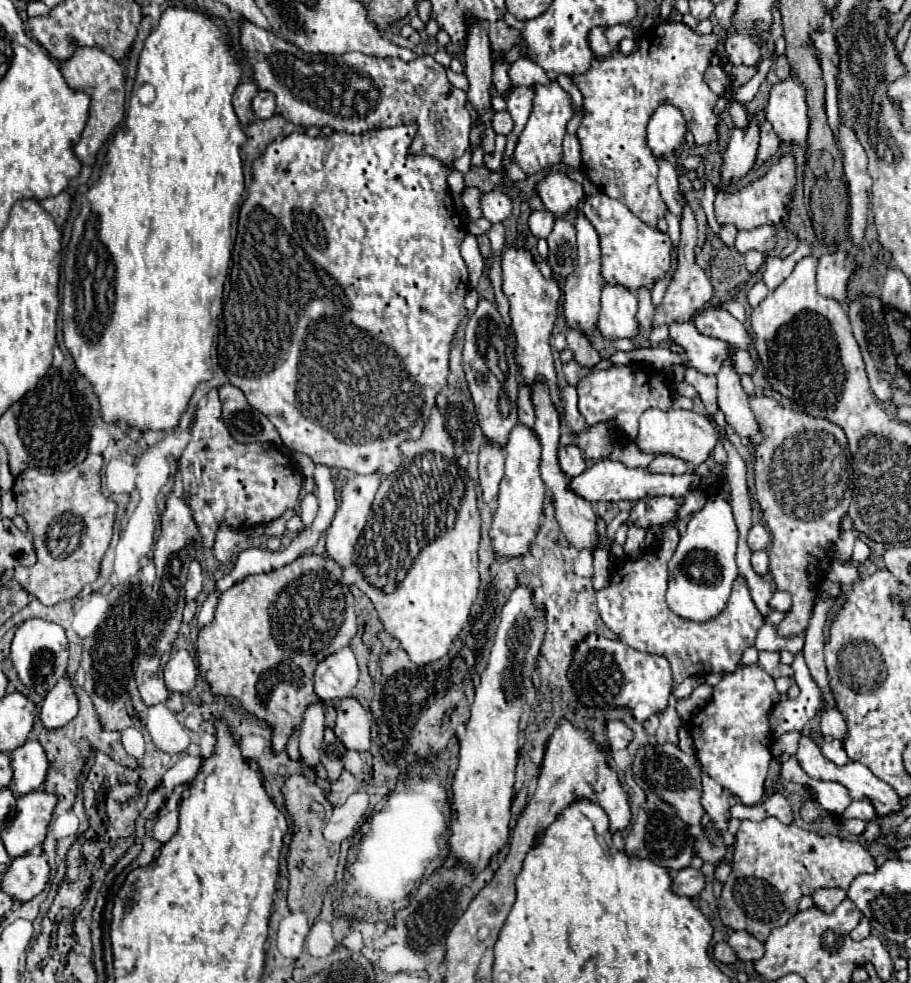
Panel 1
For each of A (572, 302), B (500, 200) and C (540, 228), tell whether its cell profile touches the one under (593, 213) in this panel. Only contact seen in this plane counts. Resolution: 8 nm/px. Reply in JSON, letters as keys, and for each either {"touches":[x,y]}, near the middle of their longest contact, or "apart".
{"A":{"touches":[599,242]},"B":"apart","C":"apart"}

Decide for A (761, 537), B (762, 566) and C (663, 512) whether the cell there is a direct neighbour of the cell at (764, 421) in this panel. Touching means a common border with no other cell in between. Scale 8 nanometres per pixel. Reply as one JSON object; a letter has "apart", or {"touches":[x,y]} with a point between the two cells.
{"A":{"touches":[769,533]},"B":{"touches":[769,563]},"C":"apart"}

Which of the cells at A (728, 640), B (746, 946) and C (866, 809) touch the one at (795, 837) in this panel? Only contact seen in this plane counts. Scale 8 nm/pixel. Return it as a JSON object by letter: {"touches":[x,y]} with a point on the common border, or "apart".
{"A":"apart","B":{"touches":[749,934]},"C":"apart"}

